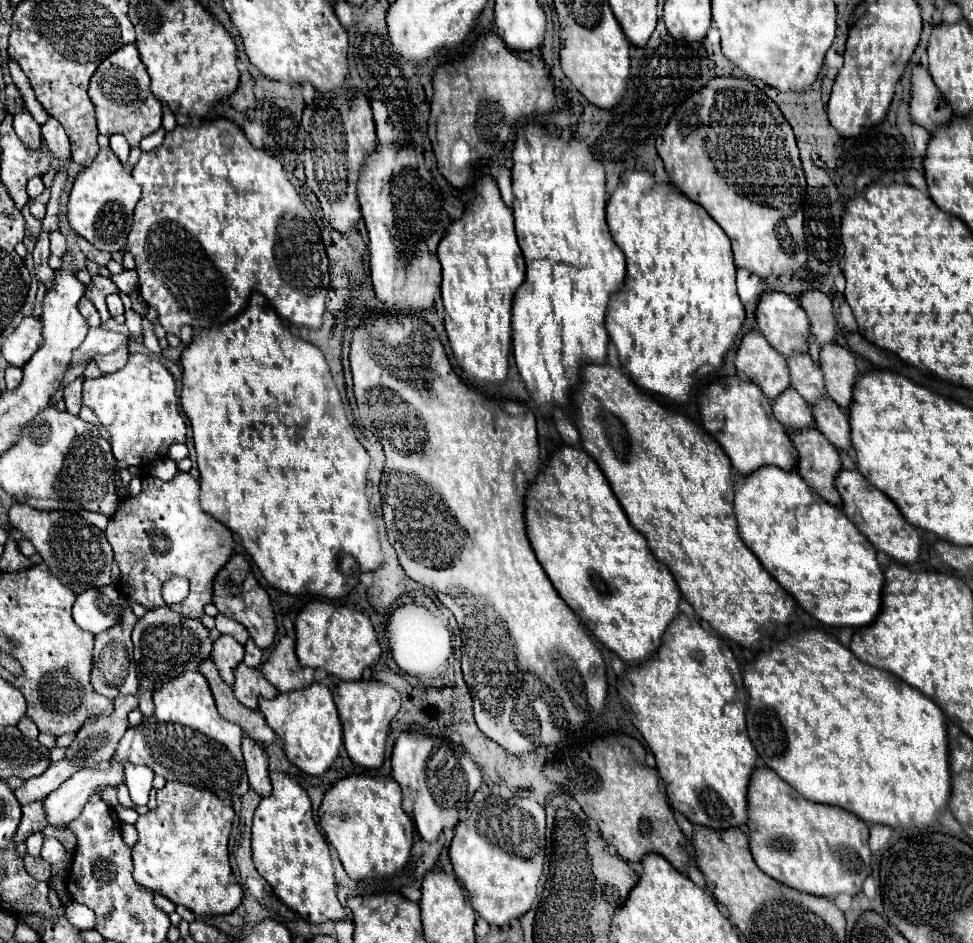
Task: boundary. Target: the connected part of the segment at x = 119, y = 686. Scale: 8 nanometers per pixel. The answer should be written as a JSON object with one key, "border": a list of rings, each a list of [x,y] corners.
{"border":[[[121,596],[123,612],[121,620],[115,624],[115,628],[107,628],[99,636],[95,636],[95,650],[93,650],[93,672],[91,672],[91,684],[93,688],[107,696],[107,698],[117,698],[119,694],[133,694],[139,688],[139,680],[135,678],[133,672],[133,642],[131,642],[131,630],[137,622],[137,616],[127,604],[127,598]]]}

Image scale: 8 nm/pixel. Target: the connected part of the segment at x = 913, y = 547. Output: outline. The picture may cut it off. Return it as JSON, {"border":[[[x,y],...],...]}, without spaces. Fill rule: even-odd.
{"border":[[[845,468],[835,478],[835,486],[843,500],[843,512],[877,550],[885,552],[887,556],[891,556],[901,564],[915,564],[919,560],[921,538],[915,526],[907,524],[899,508],[883,492],[873,488],[857,470],[845,470]]]}

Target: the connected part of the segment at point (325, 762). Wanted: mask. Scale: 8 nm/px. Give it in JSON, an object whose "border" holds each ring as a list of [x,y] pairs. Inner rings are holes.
{"border":[[[315,682],[303,690],[281,692],[271,700],[261,698],[259,710],[263,712],[271,730],[283,742],[283,750],[287,758],[303,772],[311,776],[321,776],[337,758],[341,740],[341,720],[337,714],[337,706],[327,686]]]}

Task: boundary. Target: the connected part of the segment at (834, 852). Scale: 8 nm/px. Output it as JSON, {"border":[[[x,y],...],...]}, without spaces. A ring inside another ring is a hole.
{"border":[[[767,766],[755,768],[749,778],[747,816],[749,816],[747,820],[749,848],[753,854],[753,860],[771,878],[795,890],[811,892],[815,896],[827,896],[827,898],[835,898],[835,894],[839,892],[857,894],[861,890],[861,884],[869,874],[869,870],[863,870],[863,868],[869,868],[869,862],[871,862],[871,850],[867,844],[869,828],[861,818],[851,816],[851,812],[837,806],[805,800],[799,792],[795,792],[795,788],[791,788],[785,780],[775,776],[775,772]]]}

